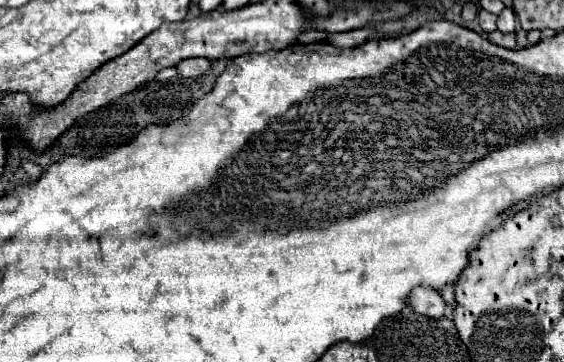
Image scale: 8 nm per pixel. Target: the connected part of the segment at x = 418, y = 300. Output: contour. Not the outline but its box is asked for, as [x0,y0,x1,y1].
[408,288,446,320]

